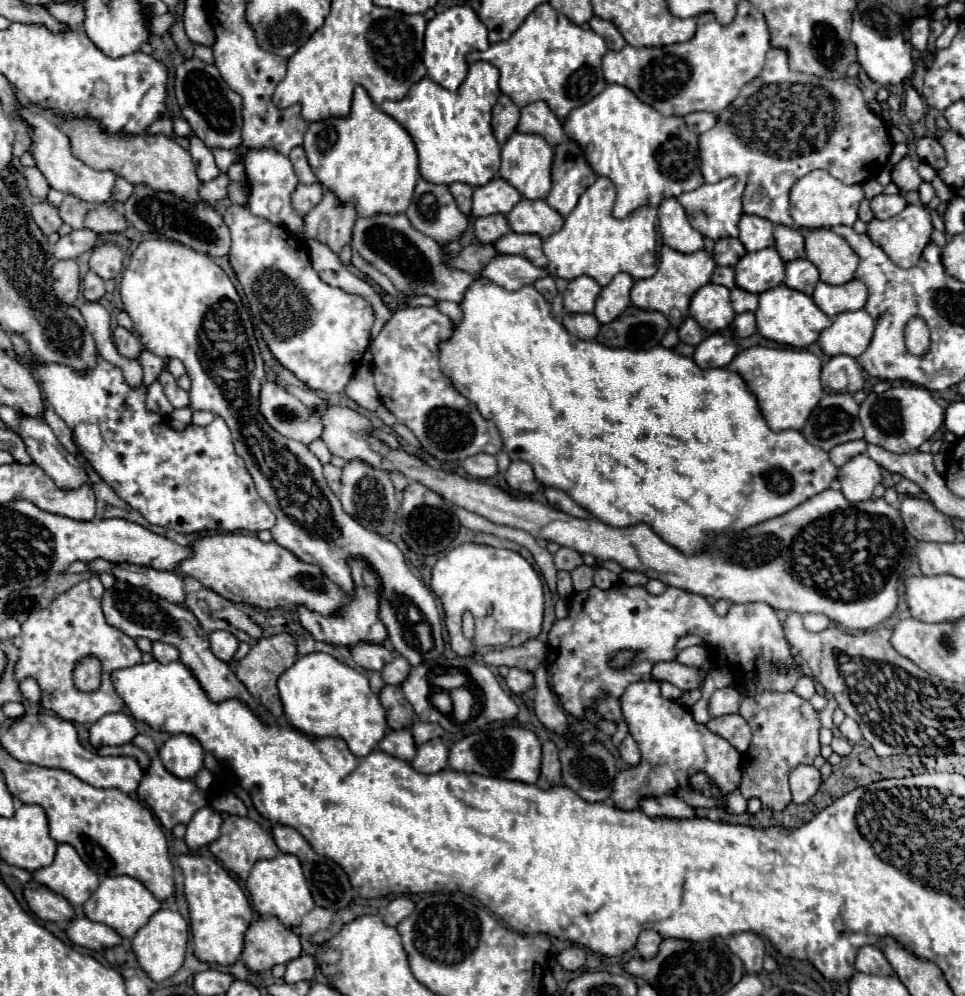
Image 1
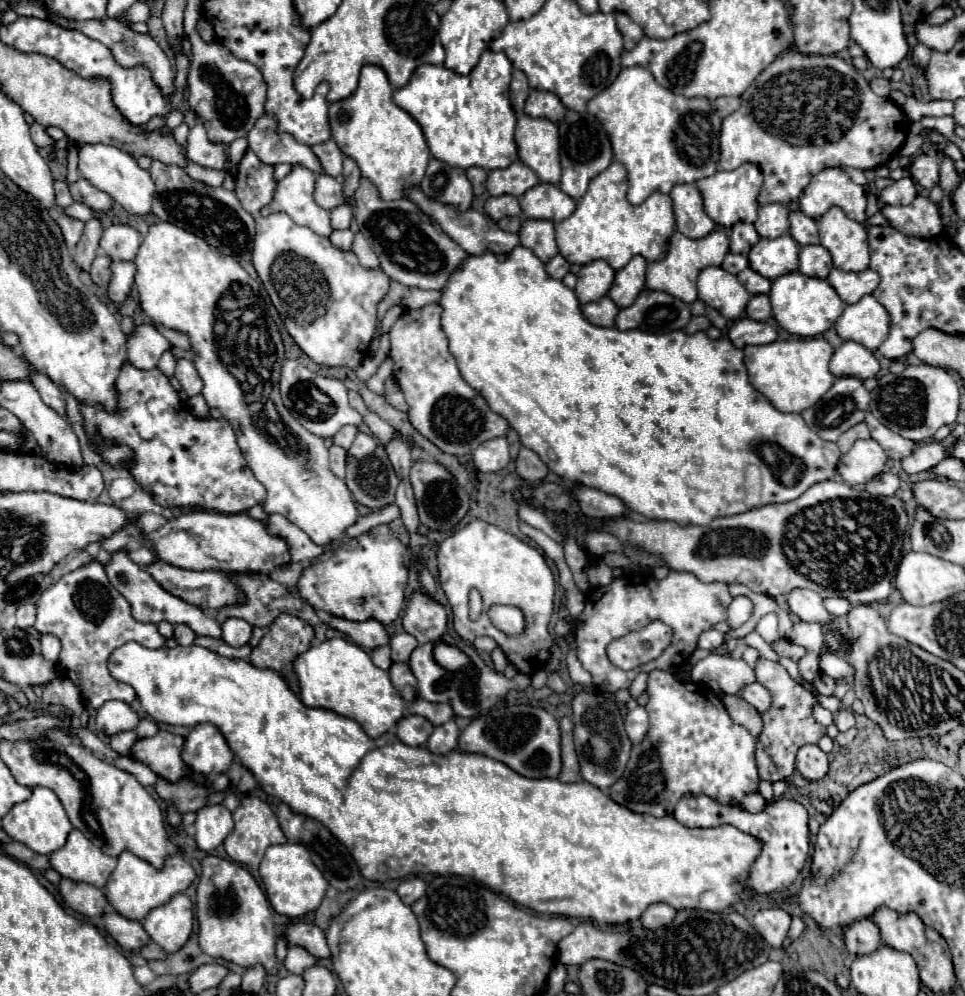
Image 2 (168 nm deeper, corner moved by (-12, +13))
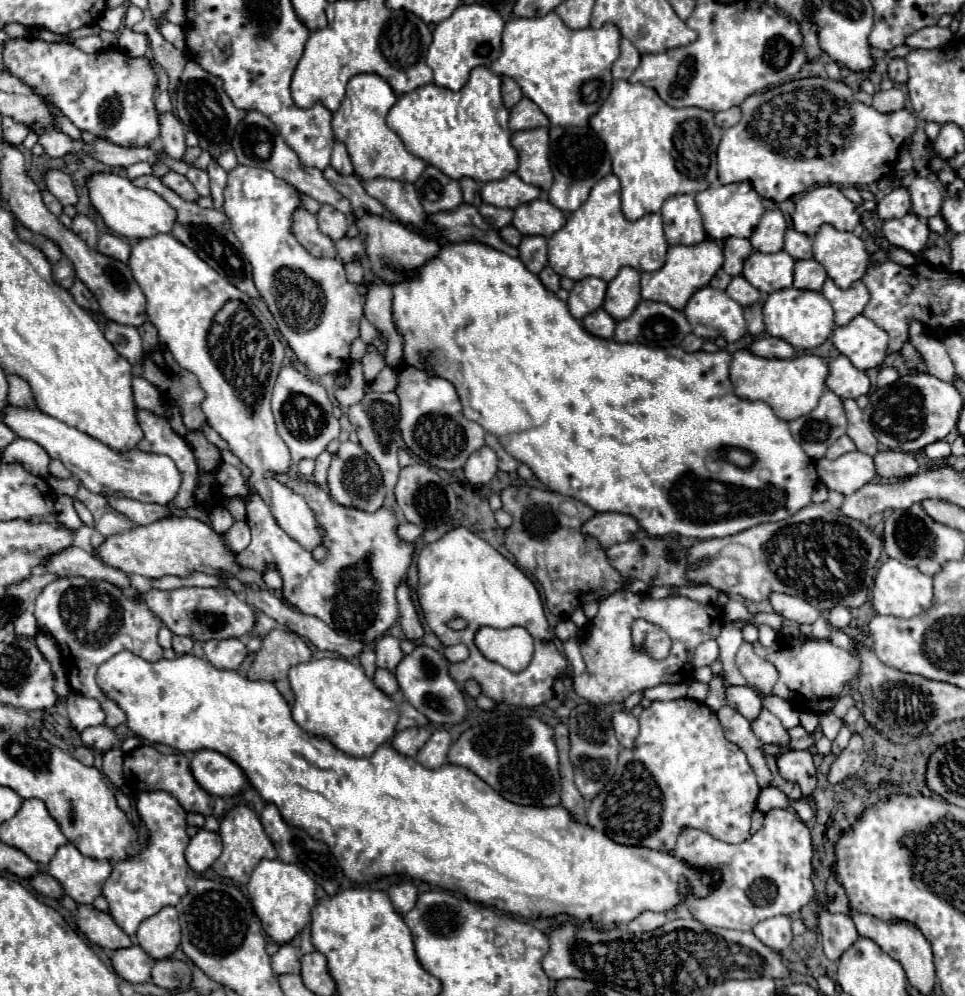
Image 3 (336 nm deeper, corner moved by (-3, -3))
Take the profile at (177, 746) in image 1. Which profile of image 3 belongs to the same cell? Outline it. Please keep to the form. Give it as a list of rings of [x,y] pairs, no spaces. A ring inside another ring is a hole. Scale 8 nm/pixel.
[[[198,750],[190,762],[194,780],[212,796],[234,796],[248,786],[244,772],[216,750]]]

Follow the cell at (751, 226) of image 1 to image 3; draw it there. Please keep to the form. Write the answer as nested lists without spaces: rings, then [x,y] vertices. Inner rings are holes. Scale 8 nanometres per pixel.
[[[780,210],[764,212],[760,224],[754,228],[750,236],[750,244],[758,252],[780,252],[784,246],[786,220]]]

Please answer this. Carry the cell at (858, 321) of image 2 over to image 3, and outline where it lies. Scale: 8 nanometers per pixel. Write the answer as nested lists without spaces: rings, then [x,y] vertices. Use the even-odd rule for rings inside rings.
[[[860,314],[846,326],[834,328],[832,344],[840,354],[848,356],[856,368],[868,370],[880,366],[886,358],[888,334]]]

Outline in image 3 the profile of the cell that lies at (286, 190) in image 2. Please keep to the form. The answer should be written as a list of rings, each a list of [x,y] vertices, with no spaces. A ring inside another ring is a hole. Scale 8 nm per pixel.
[[[296,208],[296,212],[292,214],[292,228],[290,230],[296,236],[296,240],[312,256],[328,256],[328,258],[338,256],[334,242],[320,232],[318,222],[316,222],[316,214],[308,212],[306,208]]]

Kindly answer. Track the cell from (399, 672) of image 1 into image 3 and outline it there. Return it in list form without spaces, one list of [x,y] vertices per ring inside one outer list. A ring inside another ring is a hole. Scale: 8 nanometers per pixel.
[[[382,636],[376,642],[376,666],[386,668],[390,672],[396,670],[396,666],[402,662],[404,652],[400,648],[400,640],[394,636]]]

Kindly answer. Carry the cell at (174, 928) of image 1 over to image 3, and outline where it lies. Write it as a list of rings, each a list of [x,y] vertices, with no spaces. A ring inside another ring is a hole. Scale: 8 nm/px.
[[[166,906],[144,920],[136,932],[136,942],[154,960],[168,958],[180,945],[180,920],[176,908]]]

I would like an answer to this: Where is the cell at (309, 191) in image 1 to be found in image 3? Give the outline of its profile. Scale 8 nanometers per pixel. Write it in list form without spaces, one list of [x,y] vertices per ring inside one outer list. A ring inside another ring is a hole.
[[[322,204],[316,216],[318,216],[318,228],[326,236],[330,236],[332,240],[344,238],[348,224],[346,224],[346,216],[342,212],[338,212],[336,208],[332,208],[330,204]]]

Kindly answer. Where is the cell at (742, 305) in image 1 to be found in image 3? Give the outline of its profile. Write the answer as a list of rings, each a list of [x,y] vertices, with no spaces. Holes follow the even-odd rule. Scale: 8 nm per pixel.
[[[734,276],[732,282],[728,284],[726,288],[728,296],[732,296],[732,300],[736,300],[740,306],[750,306],[750,304],[756,304],[762,294],[752,286],[748,284],[748,280],[744,280],[744,276]]]

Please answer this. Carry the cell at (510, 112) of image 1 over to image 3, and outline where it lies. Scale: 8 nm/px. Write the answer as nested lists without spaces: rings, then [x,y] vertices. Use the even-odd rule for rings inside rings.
[[[502,78],[502,100],[504,100],[504,106],[508,108],[508,110],[512,110],[518,102],[520,102],[520,98],[522,98],[522,90],[520,90],[520,86],[512,80],[512,78]]]

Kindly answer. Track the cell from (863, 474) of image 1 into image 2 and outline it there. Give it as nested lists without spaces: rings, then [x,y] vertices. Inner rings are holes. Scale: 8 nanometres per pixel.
[[[857,440],[853,448],[841,456],[837,472],[847,484],[865,484],[869,478],[883,472],[887,456],[875,440]]]

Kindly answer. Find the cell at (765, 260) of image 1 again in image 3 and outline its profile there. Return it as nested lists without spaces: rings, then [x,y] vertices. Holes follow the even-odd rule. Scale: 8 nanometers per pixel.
[[[784,250],[776,254],[752,252],[744,262],[742,270],[742,276],[764,294],[790,288],[792,274],[794,274],[794,258],[788,256]]]

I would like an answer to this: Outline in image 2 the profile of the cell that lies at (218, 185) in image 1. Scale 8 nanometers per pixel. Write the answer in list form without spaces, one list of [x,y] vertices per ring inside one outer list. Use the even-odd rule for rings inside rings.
[[[187,162],[185,172],[187,172],[193,180],[203,182],[203,184],[209,184],[209,186],[221,186],[221,182],[223,182],[223,178],[225,178],[225,172],[223,172],[223,170],[201,168],[199,164],[193,164],[193,162]]]

